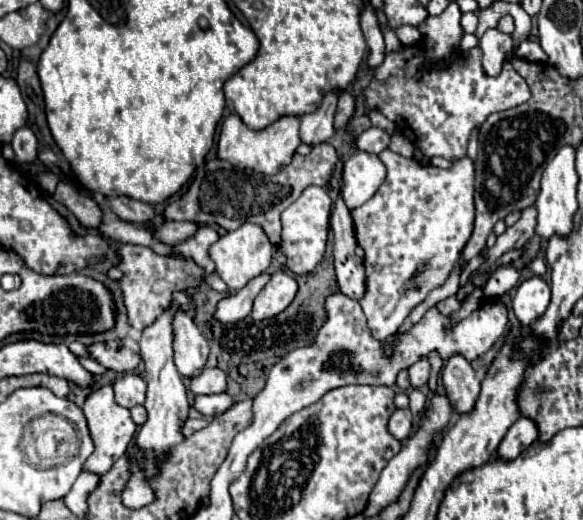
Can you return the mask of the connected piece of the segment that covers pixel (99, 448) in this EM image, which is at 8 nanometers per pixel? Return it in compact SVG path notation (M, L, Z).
M104 385L104 387L94 389L94 391L86 397L86 401L84 401L84 405L82 405L82 411L84 411L84 415L86 415L86 421L88 421L88 427L90 427L90 435L92 435L94 447L96 447L94 453L86 459L84 469L88 469L88 471L92 471L92 473L98 473L98 475L104 475L104 473L108 473L108 471L112 469L114 461L118 461L118 459L126 453L130 441L134 439L136 423L132 421L130 411L128 411L126 407L116 405L112 385Z

